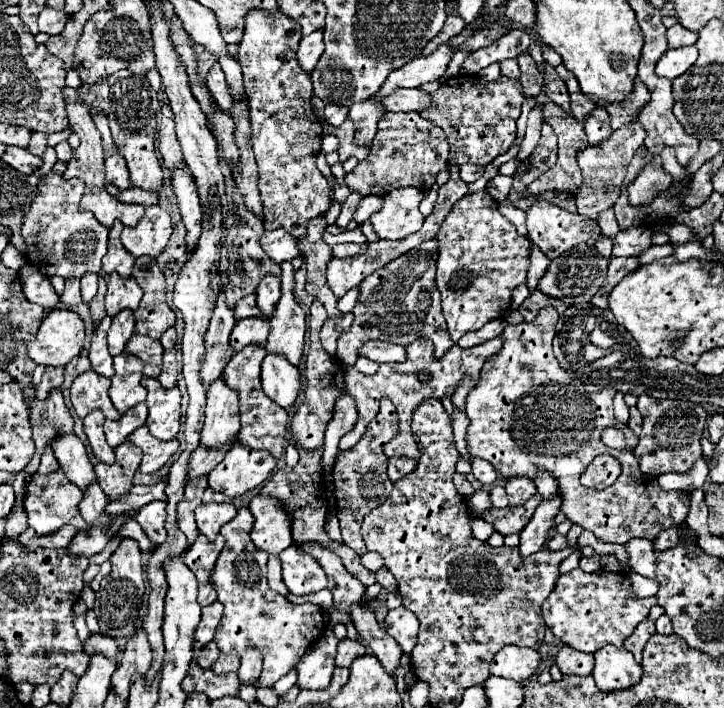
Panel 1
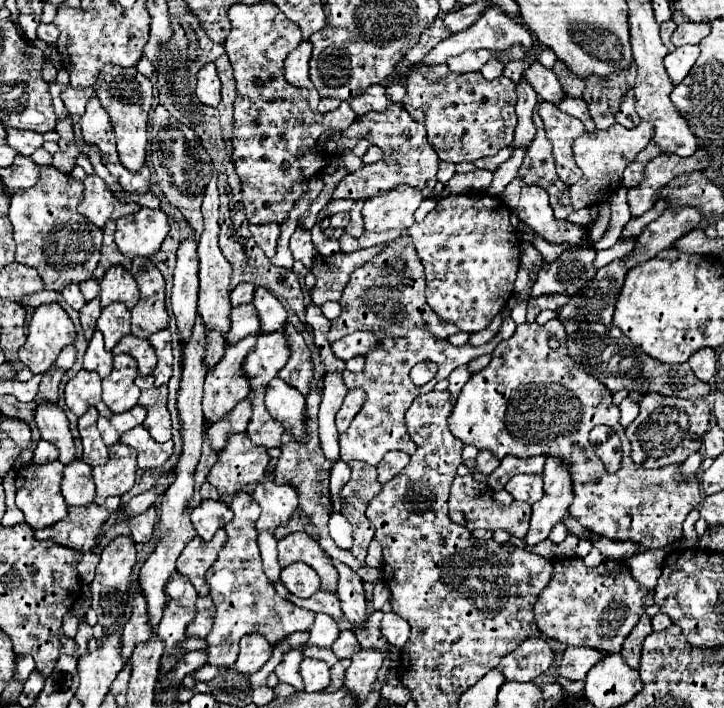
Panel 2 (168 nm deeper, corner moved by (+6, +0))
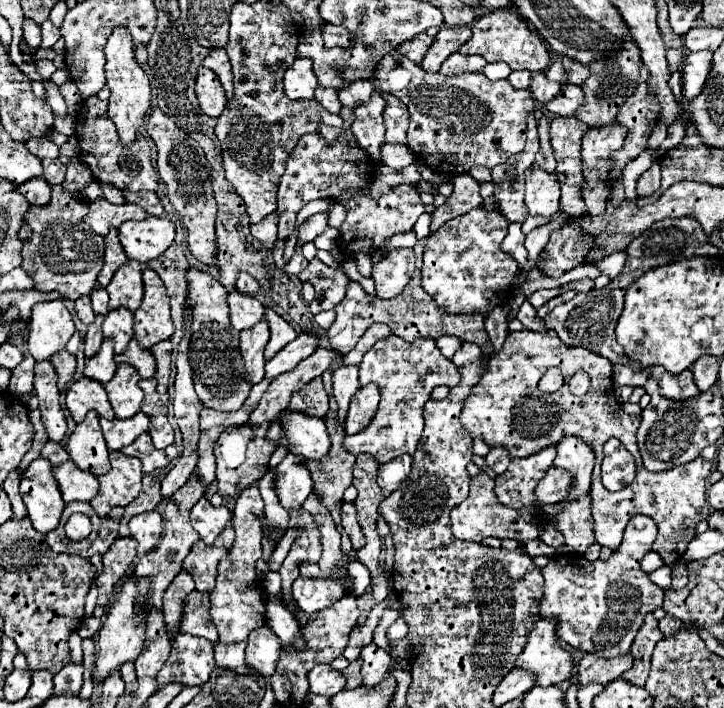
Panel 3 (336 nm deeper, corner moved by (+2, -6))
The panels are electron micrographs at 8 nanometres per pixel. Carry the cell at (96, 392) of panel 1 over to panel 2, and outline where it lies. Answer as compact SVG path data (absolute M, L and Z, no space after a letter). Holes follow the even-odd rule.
M79 371L65 385L65 403L67 407L81 417L89 407L97 407L103 417L111 417L113 413L101 401L101 377L93 371Z

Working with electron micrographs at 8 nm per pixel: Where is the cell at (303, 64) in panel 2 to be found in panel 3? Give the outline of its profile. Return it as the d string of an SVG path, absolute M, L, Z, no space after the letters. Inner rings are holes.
M295 59L283 77L285 93L289 99L313 99L315 87L319 85L311 69L311 59Z

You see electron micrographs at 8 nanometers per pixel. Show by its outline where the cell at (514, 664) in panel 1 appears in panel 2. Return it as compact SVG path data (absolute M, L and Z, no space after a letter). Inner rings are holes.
M537 633L523 641L515 651L505 655L497 665L497 671L503 673L507 681L531 681L547 671L551 663L553 651Z

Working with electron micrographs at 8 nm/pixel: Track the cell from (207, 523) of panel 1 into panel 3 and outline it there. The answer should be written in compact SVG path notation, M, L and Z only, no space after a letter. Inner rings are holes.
M201 497L191 509L191 525L201 535L207 545L213 545L223 527L231 521L231 511L227 507L213 507L205 497Z

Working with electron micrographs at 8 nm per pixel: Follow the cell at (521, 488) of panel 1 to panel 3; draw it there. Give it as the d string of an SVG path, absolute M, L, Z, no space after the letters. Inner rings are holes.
M551 467L535 489L535 497L541 505L551 505L563 501L571 491L571 473Z

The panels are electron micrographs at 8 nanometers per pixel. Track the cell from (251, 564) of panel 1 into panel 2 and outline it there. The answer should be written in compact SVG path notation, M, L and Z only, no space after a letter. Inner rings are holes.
M241 491L233 497L231 509L235 517L225 525L227 543L219 551L215 565L207 571L207 585L211 589L211 597L217 609L213 631L205 639L207 645L239 643L241 637L251 633L259 633L271 645L275 645L277 641L281 641L283 637L295 631L309 631L313 627L315 613L301 609L287 599L281 599L263 573L259 547L257 547L257 531L255 531L259 505L251 499L249 493Z

